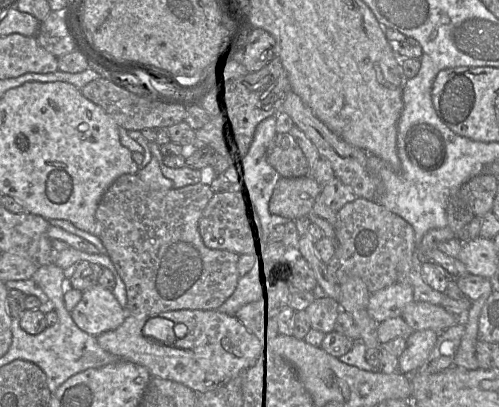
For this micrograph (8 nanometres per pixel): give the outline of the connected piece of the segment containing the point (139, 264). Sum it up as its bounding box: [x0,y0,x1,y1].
[96,174,238,316]

